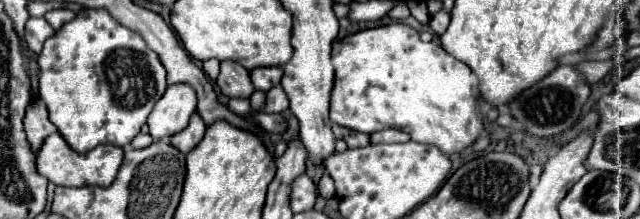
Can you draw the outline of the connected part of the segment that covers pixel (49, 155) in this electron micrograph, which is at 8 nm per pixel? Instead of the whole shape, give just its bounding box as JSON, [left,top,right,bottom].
[36,132,124,188]

